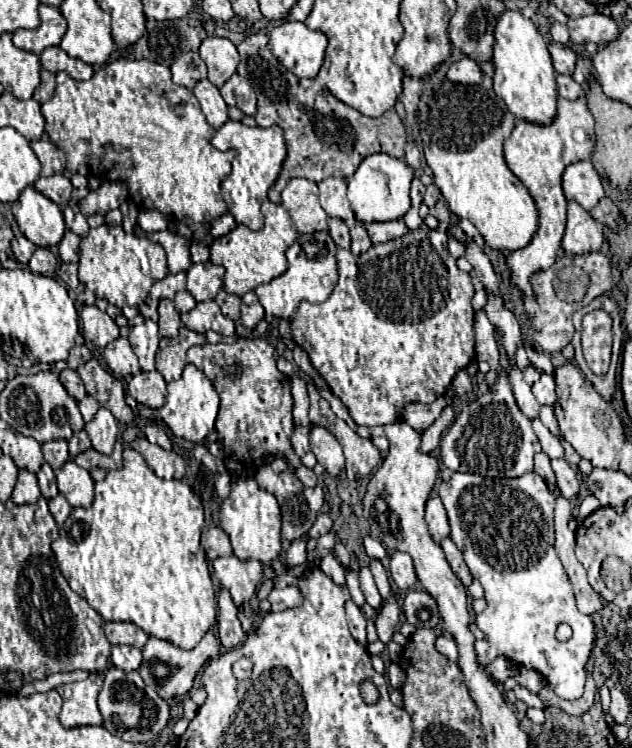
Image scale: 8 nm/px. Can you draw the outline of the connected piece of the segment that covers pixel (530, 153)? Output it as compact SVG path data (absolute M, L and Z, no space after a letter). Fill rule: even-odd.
M559 98L557 116L551 122L551 126L539 126L519 120L511 136L503 142L503 154L509 170L525 184L539 212L539 226L533 240L525 248L511 250L509 256L505 258L511 284L523 296L533 296L533 286L529 282L531 276L539 270L549 268L555 262L557 250L561 246L561 238L565 232L565 210L567 210L567 200L561 188L561 174L569 164L579 162L581 158L591 158L593 148L595 148L593 116L587 108L585 98L579 98L575 102Z

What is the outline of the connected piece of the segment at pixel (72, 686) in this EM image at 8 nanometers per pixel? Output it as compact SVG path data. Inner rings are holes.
M89 674L87 680L62 684L57 688L63 699L59 721L64 728L99 726L103 722L97 708L97 694L103 686L103 674Z

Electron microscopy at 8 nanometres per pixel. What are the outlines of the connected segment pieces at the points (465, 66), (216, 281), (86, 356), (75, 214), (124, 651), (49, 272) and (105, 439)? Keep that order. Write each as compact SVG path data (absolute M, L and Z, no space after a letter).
M463 58L459 62L453 62L447 70L447 78L451 82L459 82L459 84L481 84L483 82L483 72L479 68L479 64L471 58Z
M213 262L193 264L187 270L187 290L197 302L209 302L217 296L223 286L223 266L215 266Z
M75 346L75 348L69 352L67 368L77 370L77 368L79 368L79 366L83 366L87 360L91 360L91 352L87 350L87 346Z
M67 206L67 208L63 210L63 216L65 216L65 224L67 224L67 228L69 228L71 232L79 234L81 238L87 236L87 232L89 232L89 224L87 224L85 216L79 212L79 208L75 208L75 206Z
M113 646L111 662L123 672L133 672L141 666L141 650L133 646Z
M37 248L29 260L31 272L43 274L43 276L53 276L57 264L59 264L57 254L51 248Z
M99 408L95 418L89 424L85 424L85 432L89 434L89 440L93 442L93 448L97 452L111 454L119 436L119 424L107 408Z

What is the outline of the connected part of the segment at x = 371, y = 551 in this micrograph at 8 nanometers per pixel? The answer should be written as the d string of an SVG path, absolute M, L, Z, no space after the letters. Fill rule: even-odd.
M365 536L363 544L365 544L365 552L367 552L369 558L381 560L381 558L387 556L387 550L385 550L385 546L383 546L379 540L375 540L375 538L371 538L371 536Z

